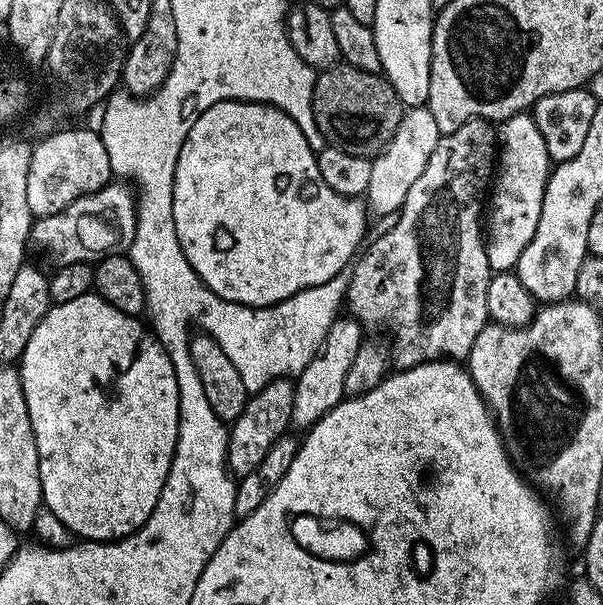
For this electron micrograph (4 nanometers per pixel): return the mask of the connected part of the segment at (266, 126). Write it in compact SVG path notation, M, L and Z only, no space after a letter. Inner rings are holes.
M232 99L219 101L219 105L211 105L195 125L191 125L191 133L187 133L187 141L183 141L183 149L179 149L179 161L175 165L175 193L173 194L173 216L175 217L175 233L179 237L179 245L195 273L223 301L231 301L248 307L270 307L303 289L311 289L315 285L323 285L323 281L331 281L338 273L346 270L354 262L361 238L365 235L365 215L367 207L360 198L340 195L323 181L319 173L319 165L313 146L303 137L303 129L287 117L278 107L269 103L248 103Z

